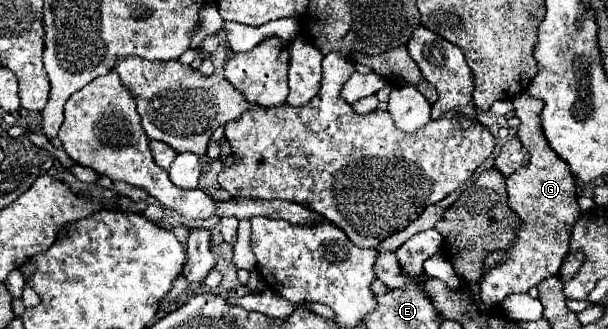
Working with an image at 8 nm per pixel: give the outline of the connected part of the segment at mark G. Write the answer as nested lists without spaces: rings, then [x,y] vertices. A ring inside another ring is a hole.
[[[523,92],[515,96],[515,100],[511,102],[517,118],[521,120],[521,126],[517,128],[517,136],[523,148],[529,152],[531,160],[527,166],[507,176],[509,206],[519,216],[521,226],[517,230],[515,242],[507,248],[507,260],[483,276],[481,300],[489,304],[497,304],[511,294],[529,292],[529,288],[537,286],[541,280],[557,274],[563,258],[569,254],[571,228],[575,226],[577,218],[581,218],[575,178],[569,170],[569,164],[559,156],[555,156],[555,150],[551,150],[541,130],[543,100],[531,98],[527,92]]]

